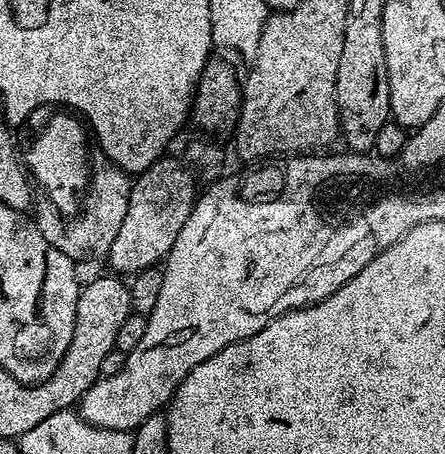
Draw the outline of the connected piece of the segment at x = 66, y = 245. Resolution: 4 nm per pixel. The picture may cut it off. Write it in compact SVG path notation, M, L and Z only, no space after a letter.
M104 165L98 170L96 167L92 171L87 193L83 198L83 205L76 216L63 216L48 200L36 203L35 221L39 232L43 232L43 240L47 240L47 244L59 248L59 252L63 252L63 256L80 260L80 258L97 258L100 254L101 257L108 255L111 240L115 240L115 236L119 236L119 228L123 225L123 216L127 216L131 178L117 166Z

